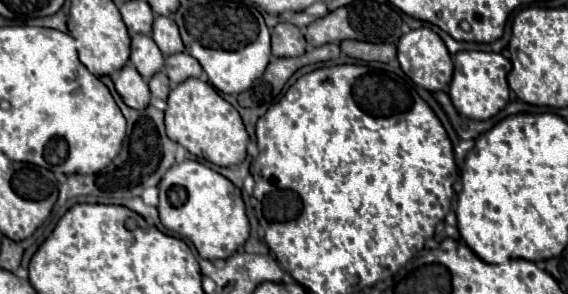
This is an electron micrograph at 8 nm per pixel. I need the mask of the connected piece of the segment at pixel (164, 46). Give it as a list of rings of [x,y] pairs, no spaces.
[[[157,16],[153,22],[153,40],[159,46],[159,50],[169,56],[183,50],[183,42],[179,36],[177,24],[167,16]]]

